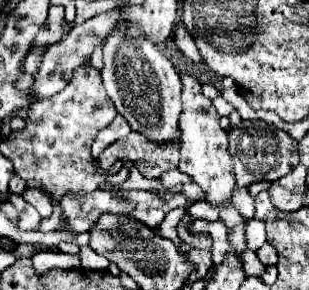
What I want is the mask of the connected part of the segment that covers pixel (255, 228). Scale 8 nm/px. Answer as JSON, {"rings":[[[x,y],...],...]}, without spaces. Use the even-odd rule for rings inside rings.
{"rings":[[[251,219],[246,224],[247,246],[256,252],[266,242],[265,223],[260,220]]]}

